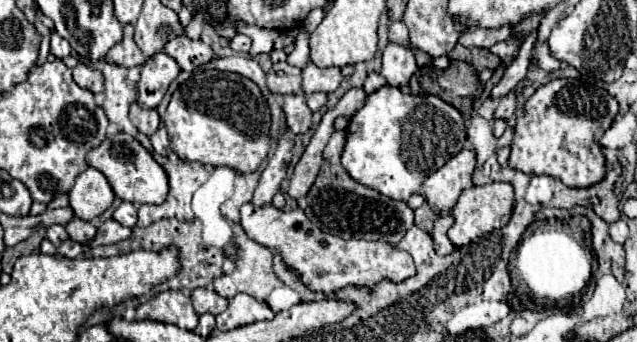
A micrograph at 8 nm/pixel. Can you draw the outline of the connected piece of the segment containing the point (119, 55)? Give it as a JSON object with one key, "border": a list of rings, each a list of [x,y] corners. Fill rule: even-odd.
{"border":[[[132,24],[124,26],[124,40],[110,50],[108,58],[120,66],[142,66],[146,62],[146,56],[134,42],[134,26]]]}

